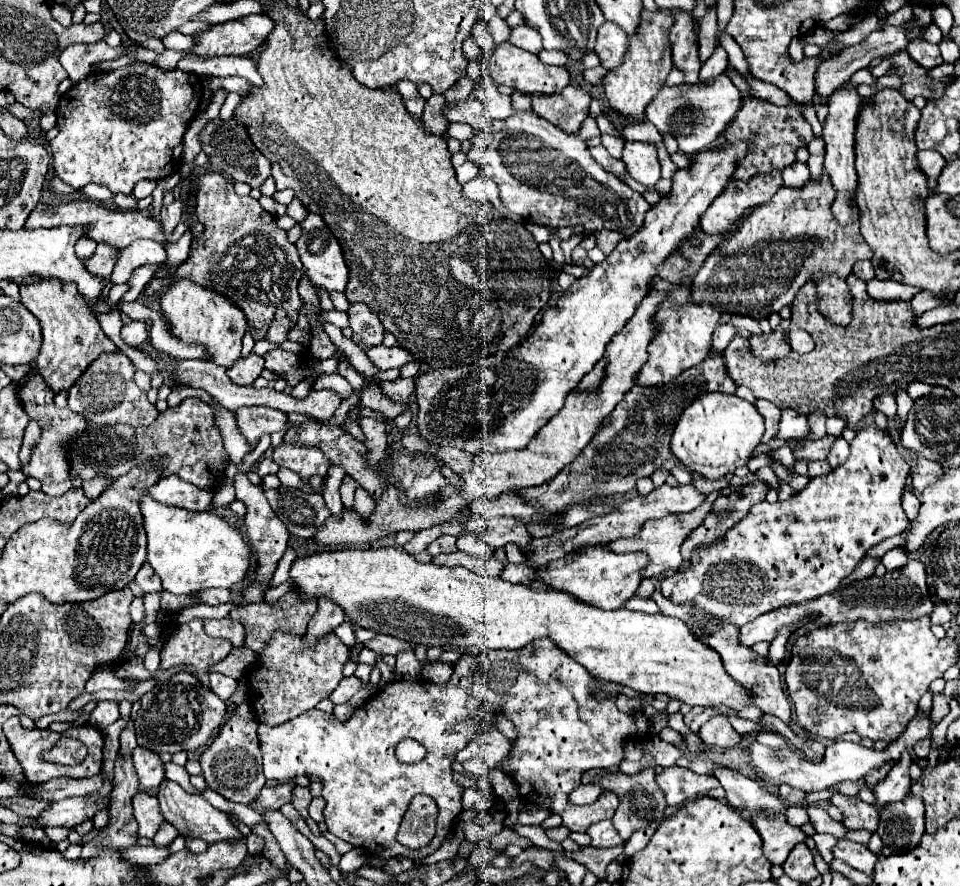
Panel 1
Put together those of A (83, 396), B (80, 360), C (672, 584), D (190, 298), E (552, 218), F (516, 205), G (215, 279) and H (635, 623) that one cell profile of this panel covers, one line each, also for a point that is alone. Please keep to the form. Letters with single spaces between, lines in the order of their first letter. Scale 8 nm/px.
A
B
C
D
E F
G
H

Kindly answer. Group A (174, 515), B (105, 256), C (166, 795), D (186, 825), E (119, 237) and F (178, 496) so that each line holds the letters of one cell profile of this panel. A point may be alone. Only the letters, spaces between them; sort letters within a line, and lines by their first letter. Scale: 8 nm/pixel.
A
B
C D
E
F

